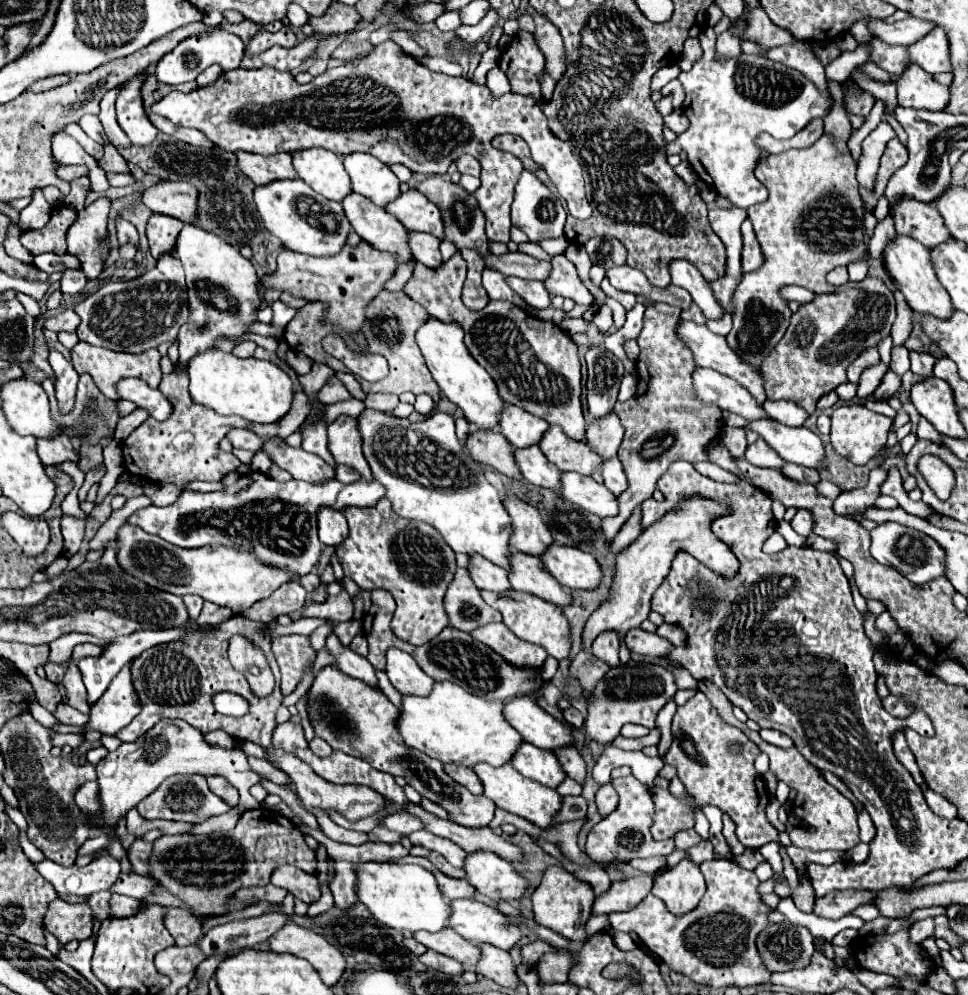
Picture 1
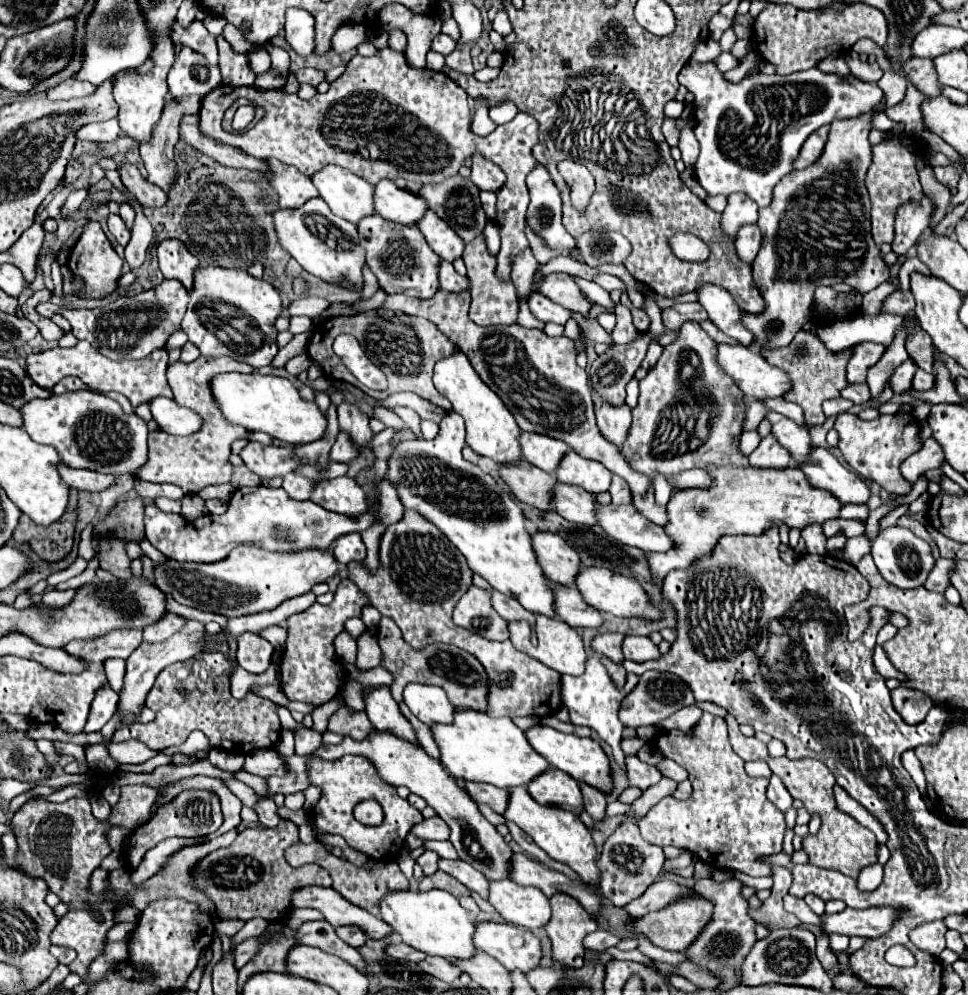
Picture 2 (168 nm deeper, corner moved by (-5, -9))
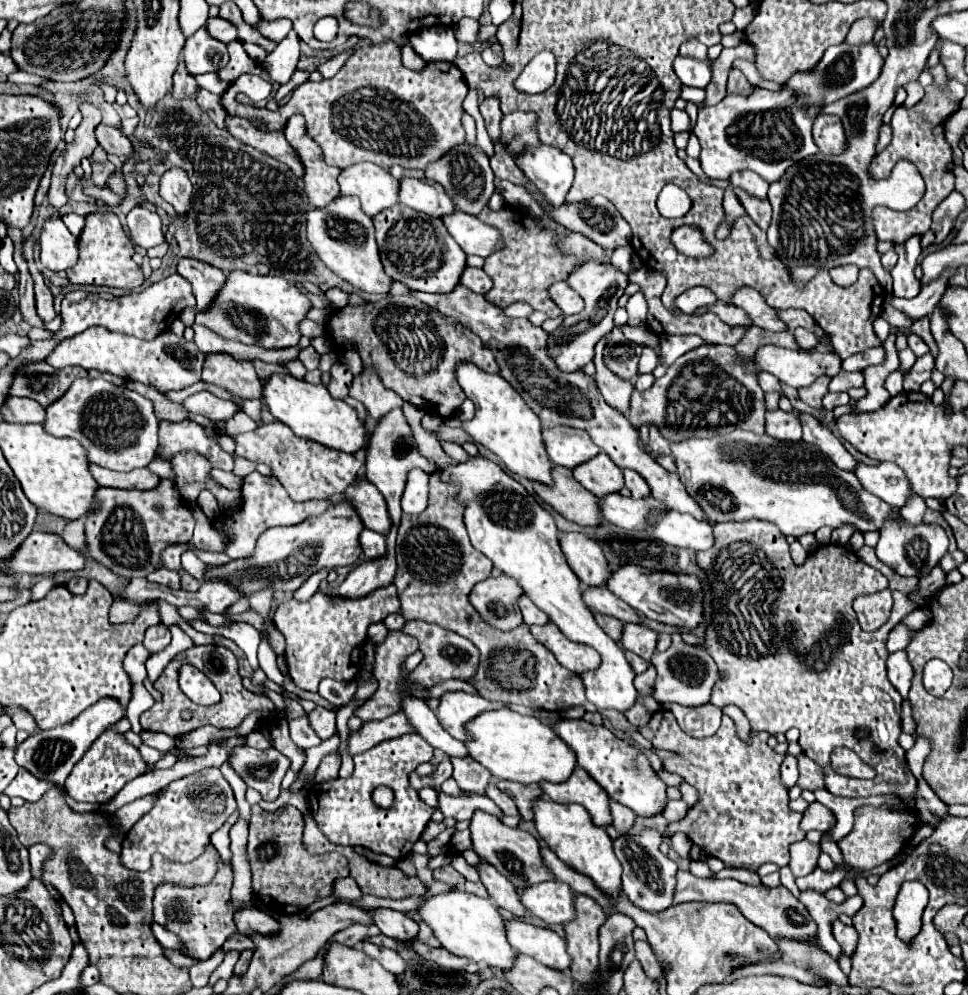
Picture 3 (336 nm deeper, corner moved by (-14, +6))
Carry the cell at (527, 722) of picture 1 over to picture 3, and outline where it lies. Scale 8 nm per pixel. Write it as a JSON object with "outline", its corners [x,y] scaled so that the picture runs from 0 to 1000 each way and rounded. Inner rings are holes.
{"outline":[[[576,724],[570,734],[583,744],[595,758],[597,770],[601,770],[626,796],[630,802],[647,808],[661,820],[676,820],[688,808],[688,788],[671,772],[669,762],[653,748],[636,742],[626,730],[614,730],[605,724]]]}

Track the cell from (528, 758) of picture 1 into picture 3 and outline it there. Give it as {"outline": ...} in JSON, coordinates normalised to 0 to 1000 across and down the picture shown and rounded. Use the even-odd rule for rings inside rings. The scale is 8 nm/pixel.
{"outline":[[[599,770],[593,772],[591,780],[585,786],[576,786],[576,788],[558,786],[558,792],[572,806],[601,808],[610,816],[614,828],[618,830],[626,830],[632,826],[626,794],[618,790],[618,786],[610,778],[605,778],[603,772]]]}

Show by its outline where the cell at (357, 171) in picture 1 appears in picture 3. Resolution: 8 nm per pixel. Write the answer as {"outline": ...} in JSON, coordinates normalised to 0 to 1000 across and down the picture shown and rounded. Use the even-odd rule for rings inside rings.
{"outline":[[[413,179],[411,203],[432,213],[438,213],[442,217],[452,217],[452,219],[469,211],[467,201],[461,197],[459,189],[448,181]]]}

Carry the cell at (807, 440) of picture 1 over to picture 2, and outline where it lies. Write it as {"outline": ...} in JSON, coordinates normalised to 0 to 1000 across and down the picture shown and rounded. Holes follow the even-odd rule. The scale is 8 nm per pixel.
{"outline":[[[848,449],[840,451],[838,463],[840,465],[830,465],[825,469],[827,473],[832,473],[832,477],[842,489],[858,493],[871,508],[873,506],[892,508],[898,504],[900,493],[896,483],[889,477],[871,469],[854,451]]]}

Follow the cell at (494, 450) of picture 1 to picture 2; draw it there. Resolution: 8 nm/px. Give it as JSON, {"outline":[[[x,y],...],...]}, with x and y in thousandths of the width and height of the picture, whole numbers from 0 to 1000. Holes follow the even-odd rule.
{"outline":[[[544,463],[520,467],[515,469],[515,475],[538,506],[551,508],[559,514],[571,514],[571,489],[575,485],[571,475],[559,473]]]}

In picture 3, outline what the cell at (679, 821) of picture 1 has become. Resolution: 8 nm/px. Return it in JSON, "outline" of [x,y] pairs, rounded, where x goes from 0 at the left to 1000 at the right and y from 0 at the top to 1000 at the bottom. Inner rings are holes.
{"outline":[[[680,714],[674,718],[674,724],[669,730],[661,734],[665,742],[669,742],[676,752],[682,754],[696,754],[702,762],[686,764],[686,774],[702,778],[711,788],[715,788],[721,794],[721,806],[711,812],[709,820],[700,826],[692,826],[688,836],[696,840],[698,836],[707,836],[717,848],[725,850],[731,860],[744,862],[750,870],[771,870],[773,874],[781,874],[785,868],[800,866],[804,870],[812,870],[816,864],[814,850],[822,844],[831,842],[831,836],[826,834],[829,818],[822,818],[814,812],[814,794],[806,786],[806,768],[810,764],[808,758],[793,752],[791,744],[795,742],[793,736],[775,736],[775,746],[769,746],[762,740],[760,728],[754,720],[746,720],[746,730],[742,736],[733,742],[713,742],[696,724],[694,716]]]}

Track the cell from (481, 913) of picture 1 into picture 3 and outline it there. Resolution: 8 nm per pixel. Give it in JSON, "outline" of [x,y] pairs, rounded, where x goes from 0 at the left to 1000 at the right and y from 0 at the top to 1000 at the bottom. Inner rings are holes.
{"outline":[[[531,923],[523,927],[523,941],[525,941],[527,951],[533,957],[545,959],[552,965],[568,973],[574,973],[574,975],[589,973],[589,961],[585,959],[585,947],[572,935],[558,933],[558,931]]]}

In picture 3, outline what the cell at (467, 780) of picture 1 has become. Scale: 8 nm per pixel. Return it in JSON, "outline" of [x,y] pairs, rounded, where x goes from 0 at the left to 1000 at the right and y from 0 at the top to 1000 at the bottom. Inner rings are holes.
{"outline":[[[512,784],[512,790],[533,806],[541,824],[550,824],[548,804],[552,804],[560,798],[556,788],[535,788],[535,786],[529,786],[529,784]]]}

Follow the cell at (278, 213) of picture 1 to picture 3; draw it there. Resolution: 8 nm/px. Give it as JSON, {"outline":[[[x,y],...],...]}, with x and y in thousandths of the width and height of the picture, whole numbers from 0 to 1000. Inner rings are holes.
{"outline":[[[349,197],[337,209],[322,209],[316,213],[316,239],[322,245],[324,253],[331,261],[353,281],[362,283],[366,289],[384,295],[399,295],[405,281],[399,277],[390,247],[386,241],[386,227],[384,219],[378,217],[370,209],[370,199]]]}

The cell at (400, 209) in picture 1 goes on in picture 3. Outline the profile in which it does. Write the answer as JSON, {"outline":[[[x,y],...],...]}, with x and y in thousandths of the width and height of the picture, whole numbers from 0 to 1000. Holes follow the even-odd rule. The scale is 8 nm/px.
{"outline":[[[469,211],[467,215],[457,217],[457,223],[463,235],[475,245],[481,255],[502,259],[506,257],[506,253],[519,249],[519,239],[514,237],[514,231],[498,225],[492,217]]]}

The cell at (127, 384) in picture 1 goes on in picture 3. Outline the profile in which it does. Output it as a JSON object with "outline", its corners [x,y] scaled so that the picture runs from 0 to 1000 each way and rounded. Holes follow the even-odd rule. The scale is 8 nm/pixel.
{"outline":[[[205,394],[205,396],[198,396],[194,398],[188,408],[194,412],[194,416],[198,418],[213,418],[221,424],[227,424],[227,422],[236,422],[240,420],[248,410],[238,404],[238,402],[229,402],[225,398],[221,398],[219,394]]]}

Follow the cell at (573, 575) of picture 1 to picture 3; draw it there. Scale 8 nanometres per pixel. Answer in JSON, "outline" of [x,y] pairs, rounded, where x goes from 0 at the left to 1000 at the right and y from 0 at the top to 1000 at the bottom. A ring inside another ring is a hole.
{"outline":[[[647,567],[630,575],[626,591],[640,603],[645,603],[649,609],[653,609],[655,613],[663,615],[674,623],[702,631],[717,631],[725,623],[725,595],[723,595],[723,583],[719,579],[692,577],[692,575],[667,577],[659,569]]]}

